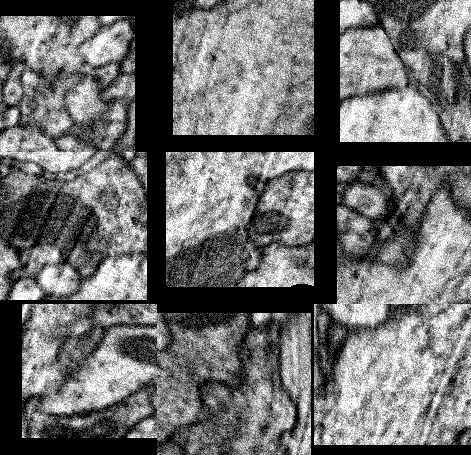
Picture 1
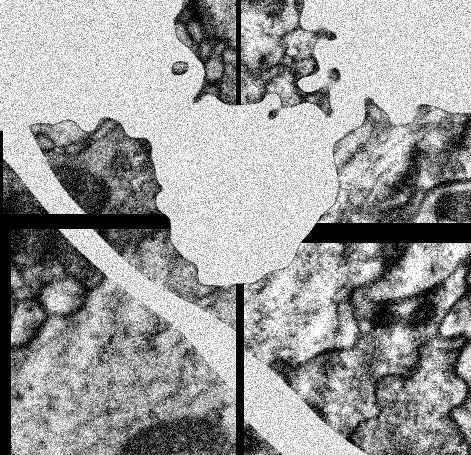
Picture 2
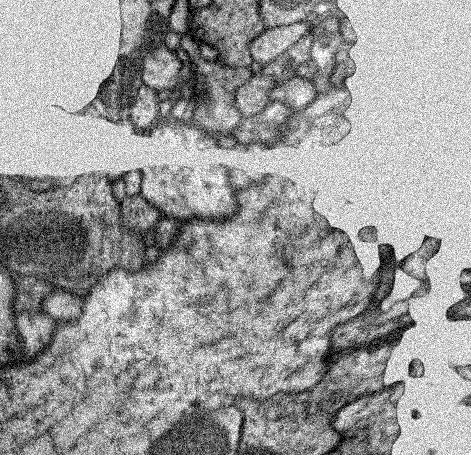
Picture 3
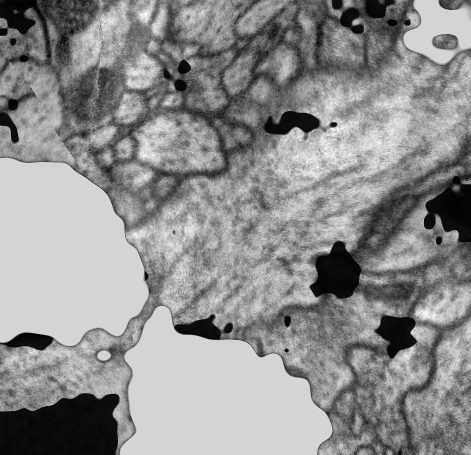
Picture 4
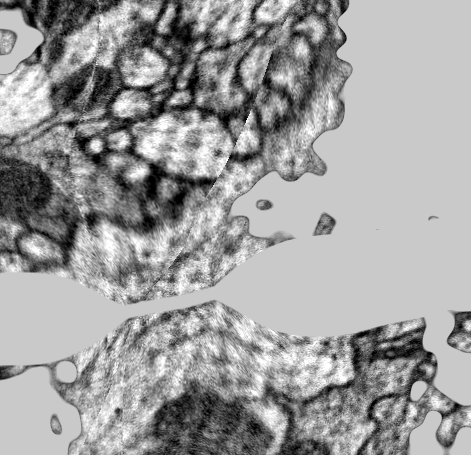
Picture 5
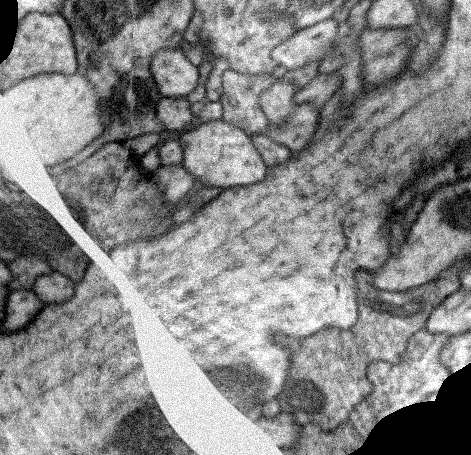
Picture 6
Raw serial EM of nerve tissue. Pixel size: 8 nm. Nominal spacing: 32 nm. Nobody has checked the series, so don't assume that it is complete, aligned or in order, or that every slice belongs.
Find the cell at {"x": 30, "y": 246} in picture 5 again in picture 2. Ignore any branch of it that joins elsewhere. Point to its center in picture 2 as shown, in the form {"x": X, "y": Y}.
{"x": 65, "y": 297}

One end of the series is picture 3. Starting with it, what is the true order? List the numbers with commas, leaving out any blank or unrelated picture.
3, 4, 5, 6, 1, 2

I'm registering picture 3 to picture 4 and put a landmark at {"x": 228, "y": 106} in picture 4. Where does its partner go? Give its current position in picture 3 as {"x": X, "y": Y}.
{"x": 242, "y": 126}

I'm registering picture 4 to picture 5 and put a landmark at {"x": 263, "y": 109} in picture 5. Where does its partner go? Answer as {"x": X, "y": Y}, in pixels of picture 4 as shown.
{"x": 228, "y": 138}

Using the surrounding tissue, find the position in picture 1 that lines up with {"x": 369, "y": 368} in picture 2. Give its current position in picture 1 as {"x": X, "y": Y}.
{"x": 187, "y": 370}

